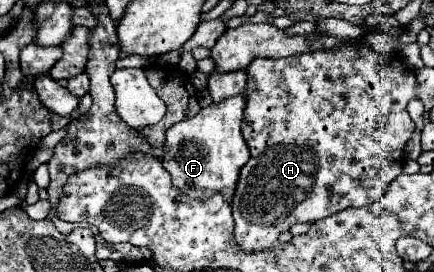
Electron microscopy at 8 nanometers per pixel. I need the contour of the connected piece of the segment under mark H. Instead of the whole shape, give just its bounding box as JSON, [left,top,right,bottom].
[232,16,418,252]

